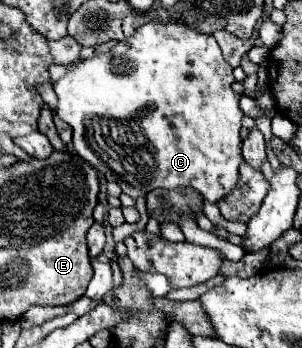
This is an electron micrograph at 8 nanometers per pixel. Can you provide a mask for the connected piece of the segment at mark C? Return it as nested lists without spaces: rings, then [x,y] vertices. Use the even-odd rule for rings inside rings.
[[[152,20],[148,24],[142,24],[140,28],[136,28],[136,32],[128,38],[118,42],[110,52],[106,54],[94,54],[92,58],[86,60],[78,60],[74,64],[68,66],[68,72],[54,82],[54,90],[58,94],[58,106],[56,106],[56,114],[72,126],[74,130],[74,150],[78,156],[82,156],[86,162],[90,162],[100,174],[104,174],[106,180],[116,182],[124,194],[132,196],[134,200],[140,194],[148,194],[148,190],[156,190],[156,188],[178,188],[178,186],[190,186],[194,190],[198,190],[206,200],[210,202],[218,202],[220,198],[224,198],[238,180],[238,166],[242,162],[242,138],[240,138],[240,120],[242,120],[242,110],[238,106],[238,98],[240,94],[232,92],[232,68],[230,64],[222,58],[220,46],[214,40],[214,36],[206,36],[196,32],[194,28],[186,26],[186,24],[176,24],[176,22],[162,22],[162,20]]]

